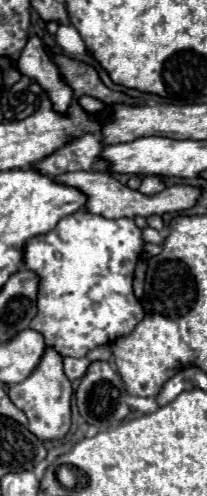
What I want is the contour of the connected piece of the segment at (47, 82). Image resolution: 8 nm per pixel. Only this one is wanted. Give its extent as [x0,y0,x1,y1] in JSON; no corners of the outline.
[16,34,72,112]

